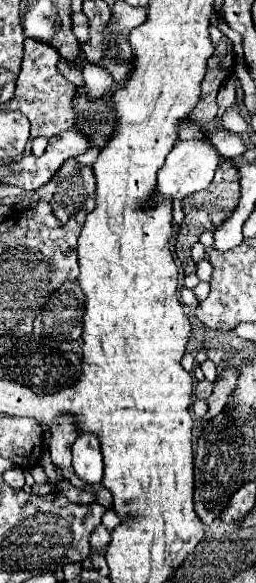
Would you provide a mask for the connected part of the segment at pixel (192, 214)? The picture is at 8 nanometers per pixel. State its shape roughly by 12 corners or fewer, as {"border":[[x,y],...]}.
{"border":[[219,163],[211,187],[183,199],[175,253],[195,273],[191,247],[239,203],[239,173]]}

